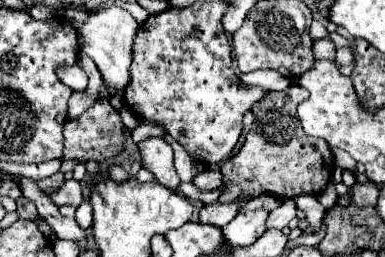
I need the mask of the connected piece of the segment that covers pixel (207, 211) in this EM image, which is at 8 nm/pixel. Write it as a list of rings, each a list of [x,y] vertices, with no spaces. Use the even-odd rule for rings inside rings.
[[[237,199],[233,203],[213,203],[213,205],[203,205],[199,211],[199,221],[201,223],[211,223],[217,227],[225,227],[229,221],[233,221],[237,217],[237,213],[243,209],[247,201],[245,199]]]

